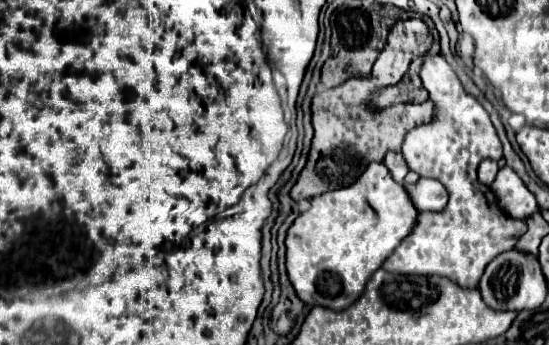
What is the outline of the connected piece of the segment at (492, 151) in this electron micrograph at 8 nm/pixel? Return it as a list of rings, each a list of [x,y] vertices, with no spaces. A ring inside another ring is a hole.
[[[440,55],[424,61],[420,77],[430,93],[430,101],[436,105],[436,115],[432,123],[420,125],[406,135],[402,155],[408,167],[420,177],[438,179],[448,189],[450,201],[442,213],[418,215],[414,229],[382,263],[382,269],[400,275],[438,275],[454,281],[462,289],[474,289],[486,265],[496,255],[514,249],[517,242],[512,239],[518,241],[528,231],[528,225],[522,219],[504,215],[492,189],[482,185],[476,177],[482,159],[495,157],[498,161],[503,157],[502,143],[484,107],[464,91],[458,77]],[[442,111],[448,113],[448,119],[438,115]]]

